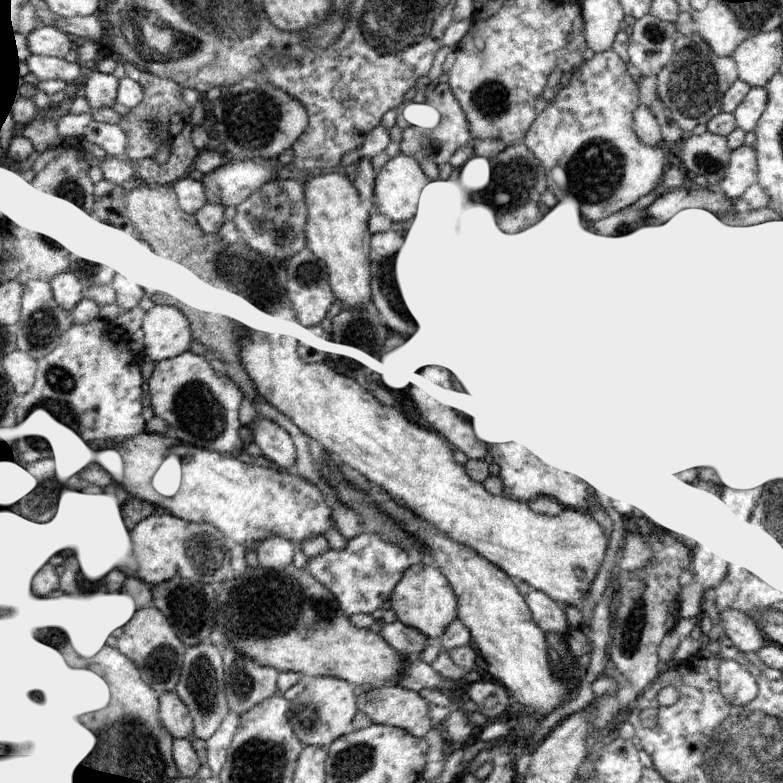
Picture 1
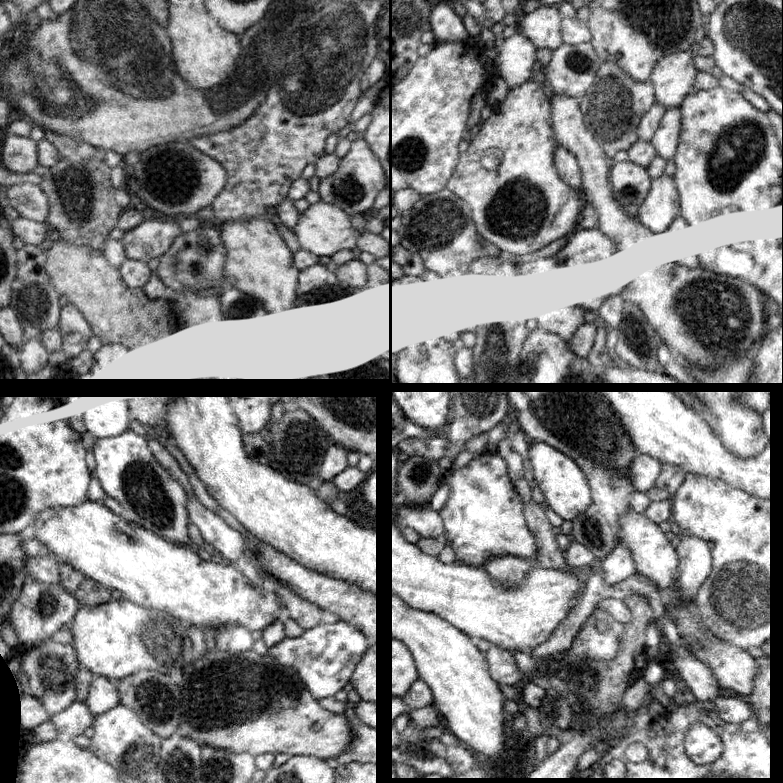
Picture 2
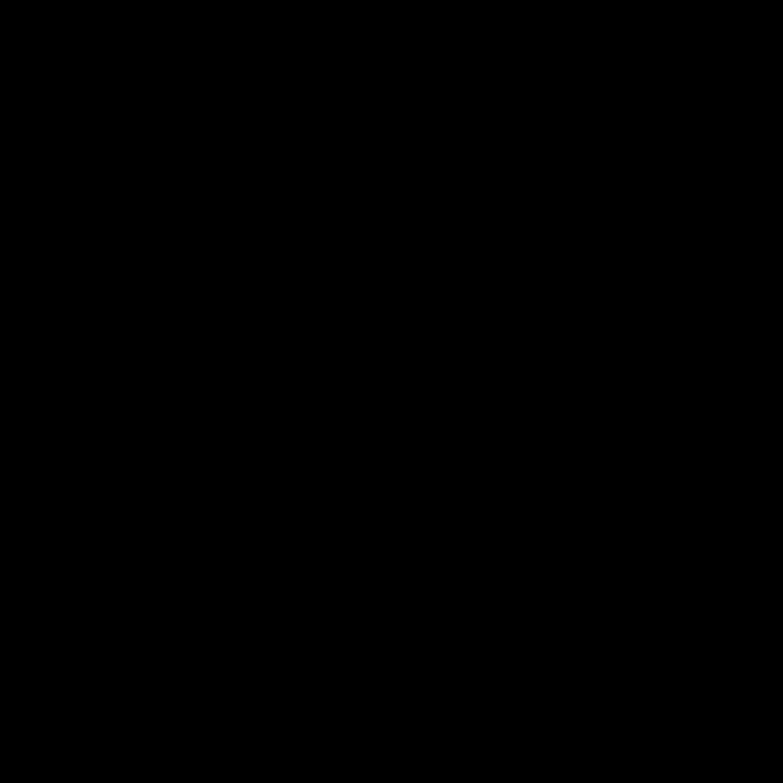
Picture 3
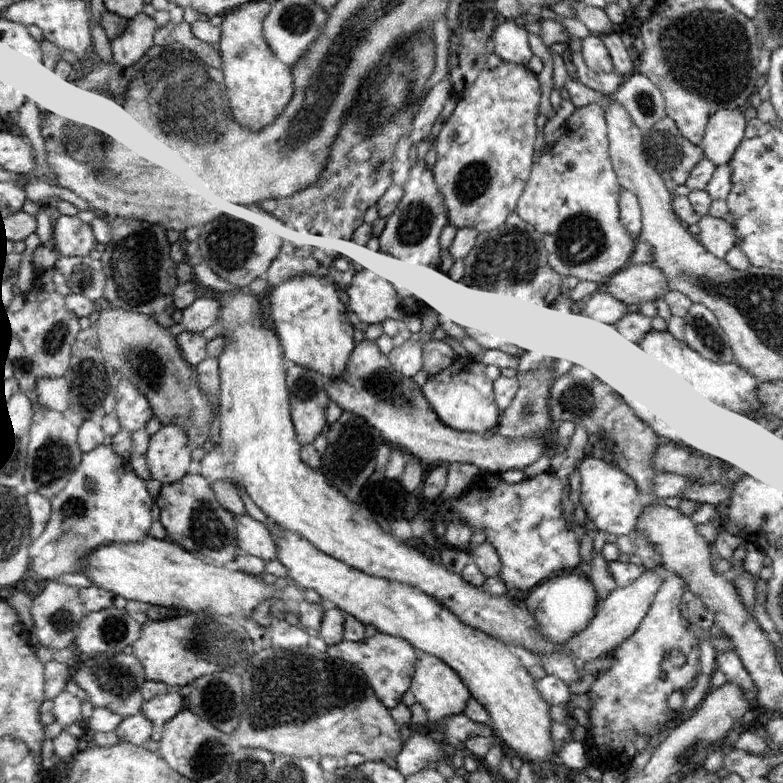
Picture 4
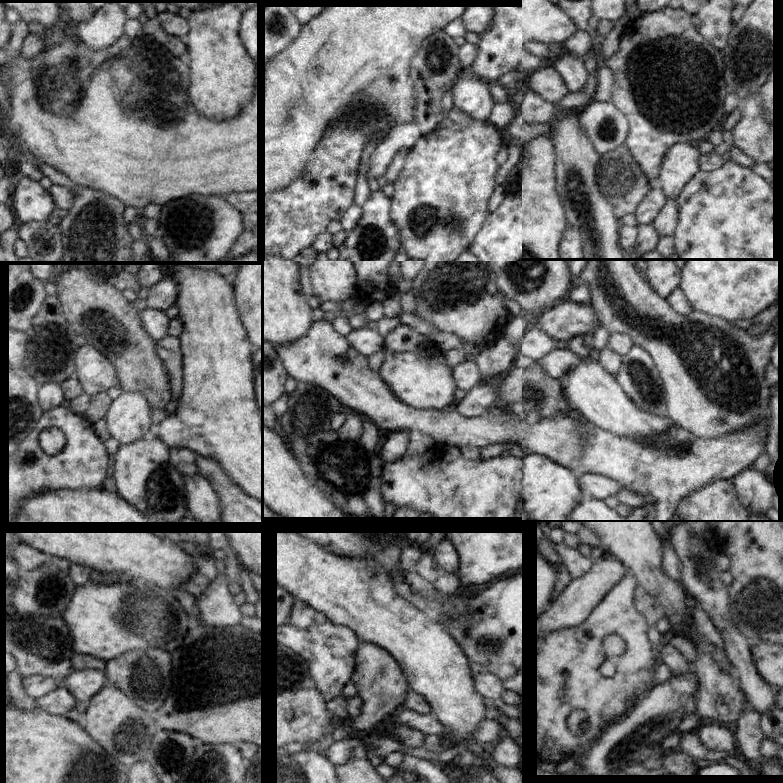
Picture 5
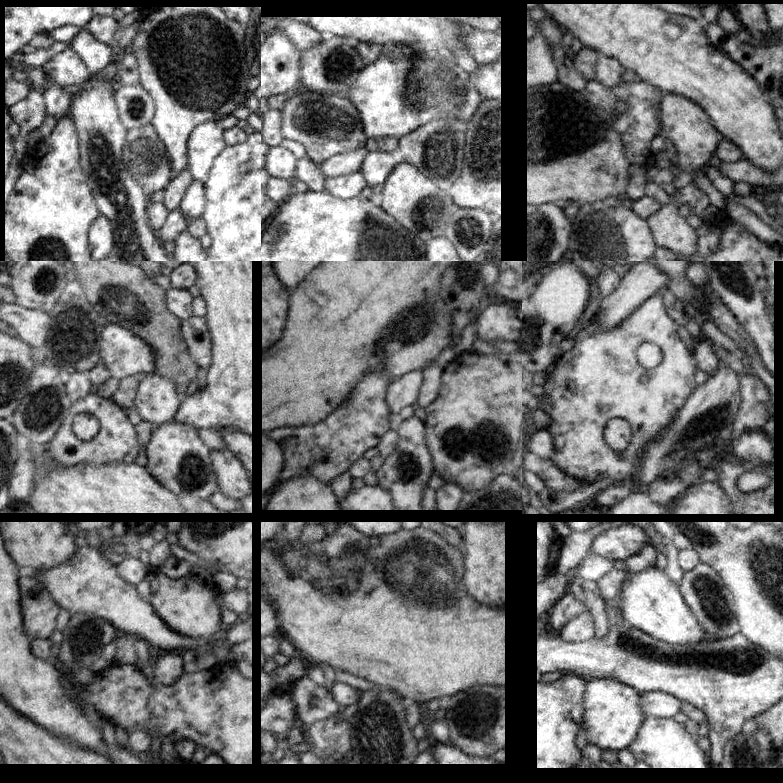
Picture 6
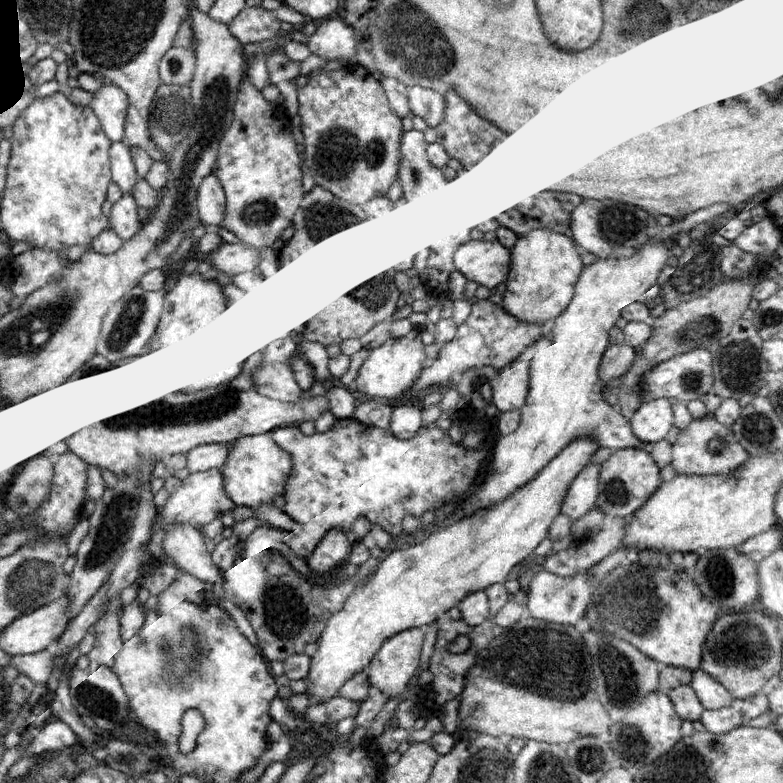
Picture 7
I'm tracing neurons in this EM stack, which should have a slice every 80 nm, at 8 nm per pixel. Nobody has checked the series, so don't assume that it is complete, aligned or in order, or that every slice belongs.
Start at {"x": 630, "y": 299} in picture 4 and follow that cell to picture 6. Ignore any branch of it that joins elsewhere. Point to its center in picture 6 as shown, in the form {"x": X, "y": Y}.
{"x": 619, "y": 543}

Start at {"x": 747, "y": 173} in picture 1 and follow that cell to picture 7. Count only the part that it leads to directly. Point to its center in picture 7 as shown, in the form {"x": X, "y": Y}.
{"x": 122, "y": 219}

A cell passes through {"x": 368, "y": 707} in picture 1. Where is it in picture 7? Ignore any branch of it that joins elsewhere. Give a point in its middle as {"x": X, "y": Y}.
{"x": 414, "y": 768}

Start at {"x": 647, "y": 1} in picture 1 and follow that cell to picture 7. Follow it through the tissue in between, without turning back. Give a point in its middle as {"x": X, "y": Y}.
{"x": 254, "y": 25}

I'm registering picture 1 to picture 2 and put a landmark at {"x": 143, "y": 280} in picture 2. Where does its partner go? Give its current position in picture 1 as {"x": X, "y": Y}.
{"x": 217, "y": 226}

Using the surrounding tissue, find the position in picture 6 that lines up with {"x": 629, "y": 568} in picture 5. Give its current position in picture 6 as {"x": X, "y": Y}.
{"x": 659, "y": 277}

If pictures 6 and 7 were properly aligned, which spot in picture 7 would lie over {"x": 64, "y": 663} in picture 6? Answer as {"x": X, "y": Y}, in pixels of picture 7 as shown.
{"x": 487, "y": 439}

